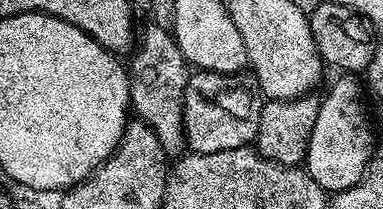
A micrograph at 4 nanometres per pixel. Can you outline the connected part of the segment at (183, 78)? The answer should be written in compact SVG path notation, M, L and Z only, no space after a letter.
M157 25L141 28L136 46L129 56L128 74L130 77L130 105L133 114L141 122L147 123L160 137L160 145L167 156L178 157L186 147L184 129L184 93L192 74L184 53L176 45L173 34L167 28Z

